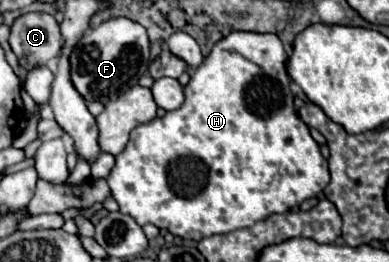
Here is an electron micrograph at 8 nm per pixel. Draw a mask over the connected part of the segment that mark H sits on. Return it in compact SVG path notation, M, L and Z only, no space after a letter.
M232 31L228 37L218 41L212 47L210 55L204 59L204 63L200 67L196 67L190 83L184 87L184 95L186 95L184 105L176 111L168 111L164 117L156 117L154 121L138 125L136 129L132 129L126 149L120 155L116 155L116 165L110 171L106 181L108 181L108 187L112 191L112 197L120 205L120 213L130 215L138 225L152 223L160 229L168 229L172 235L178 235L182 239L200 241L204 237L224 235L224 233L236 231L236 229L252 227L256 221L262 221L272 213L286 213L290 207L302 203L304 199L316 197L318 193L322 193L330 181L328 163L320 153L318 143L312 139L310 129L294 111L294 95L290 91L290 75L286 71L286 59L288 59L288 55L284 51L282 41L272 33Z

